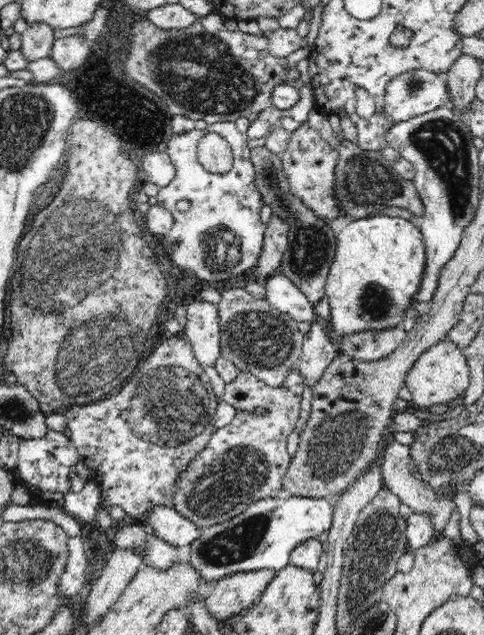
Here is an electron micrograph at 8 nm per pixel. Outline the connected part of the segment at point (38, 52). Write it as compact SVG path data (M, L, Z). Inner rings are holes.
M38 22L30 24L21 33L20 50L28 61L50 56L55 41L54 30L48 23Z

